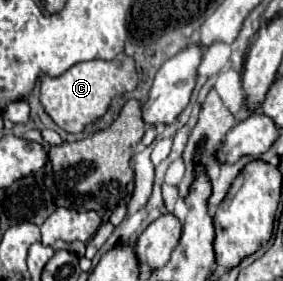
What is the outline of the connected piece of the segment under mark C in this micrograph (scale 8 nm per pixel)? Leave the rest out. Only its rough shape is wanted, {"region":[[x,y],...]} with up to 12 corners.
{"region":[[133,57],[41,79],[41,105],[81,133],[137,87]]}

